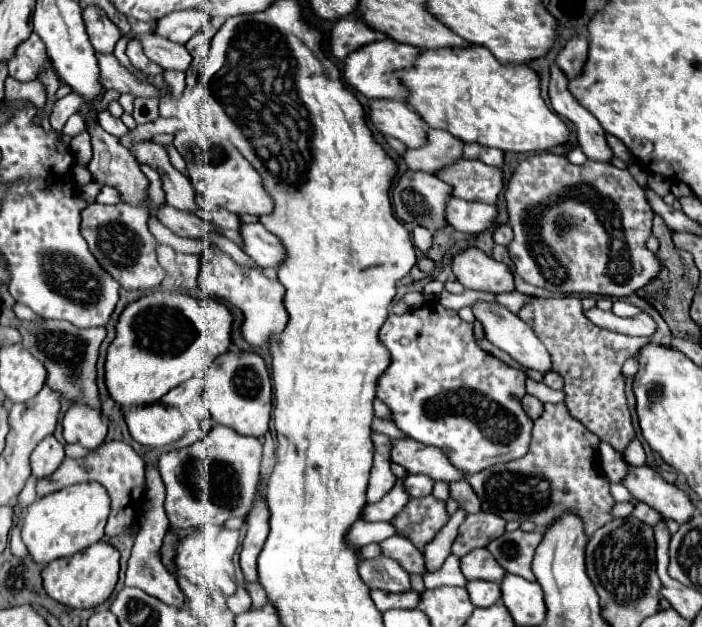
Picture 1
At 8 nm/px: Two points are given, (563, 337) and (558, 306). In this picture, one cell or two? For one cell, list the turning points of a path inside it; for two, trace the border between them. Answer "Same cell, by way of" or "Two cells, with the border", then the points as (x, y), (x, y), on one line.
Same cell, by way of (565, 322)

